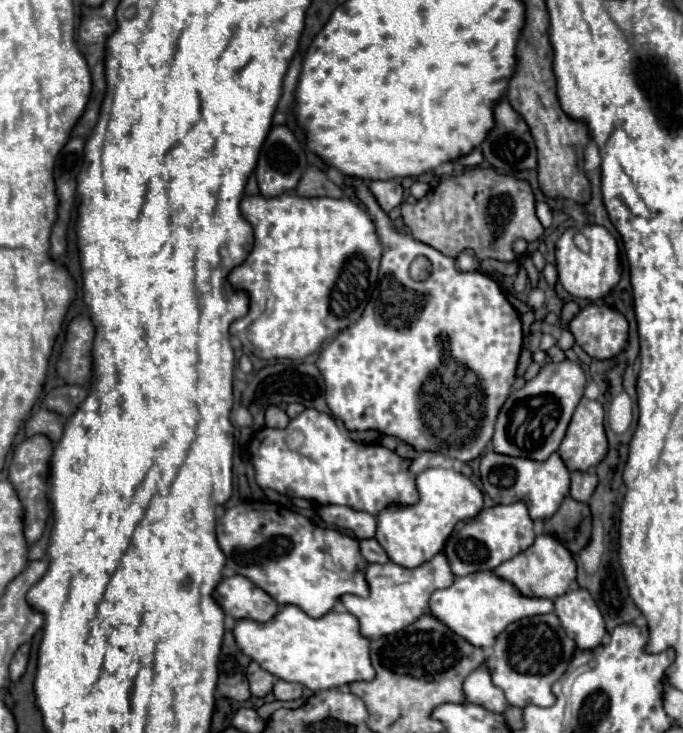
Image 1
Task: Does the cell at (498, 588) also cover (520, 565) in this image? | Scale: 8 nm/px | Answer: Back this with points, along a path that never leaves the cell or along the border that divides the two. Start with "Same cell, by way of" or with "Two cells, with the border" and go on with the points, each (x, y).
Two cells, with the border (494, 571), (497, 576), (511, 582), (525, 596), (543, 597), (553, 600)

